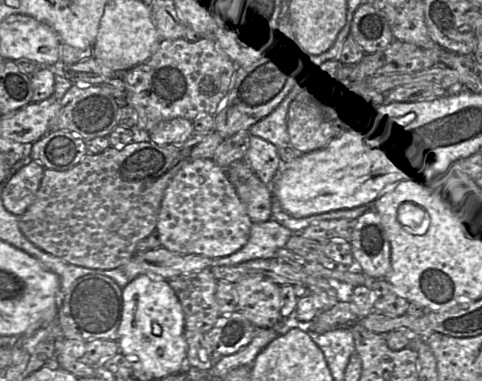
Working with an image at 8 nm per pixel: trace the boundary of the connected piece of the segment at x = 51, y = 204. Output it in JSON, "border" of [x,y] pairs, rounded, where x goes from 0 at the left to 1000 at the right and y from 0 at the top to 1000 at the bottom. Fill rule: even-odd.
{"border":[[[446,341],[434,349],[400,349],[400,354],[384,373],[361,381],[332,383],[311,367],[280,370],[261,381],[255,388],[237,388],[228,383],[218,396],[205,404],[178,404],[174,415],[151,441],[139,449],[116,449],[93,444],[85,472],[83,491],[77,501],[68,533],[58,549],[39,567],[39,598],[48,617],[73,646],[85,656],[108,667],[133,685],[158,698],[191,703],[191,706],[239,706],[253,701],[280,667],[280,651],[288,633],[305,625],[317,606],[324,604],[328,564],[334,530],[342,499],[365,451],[386,428],[405,417],[440,417],[454,378],[465,362]]]}

